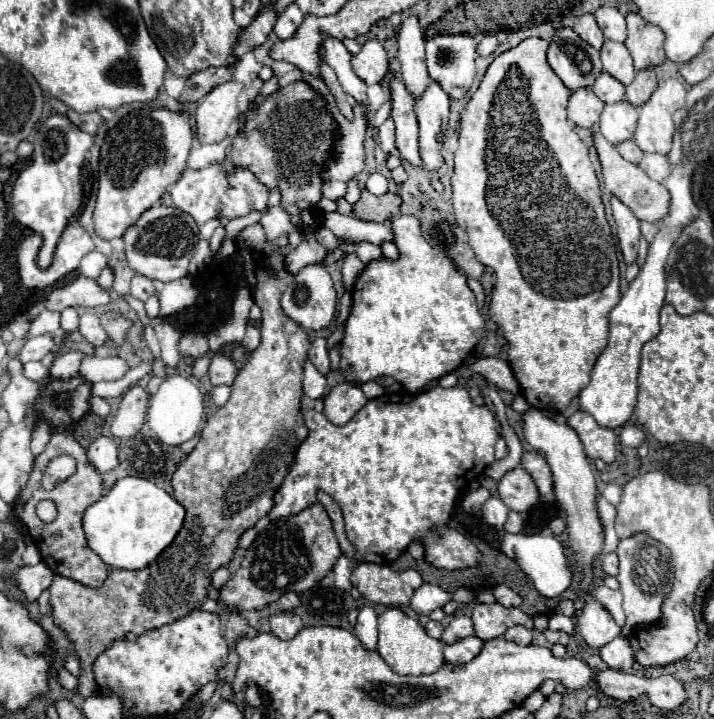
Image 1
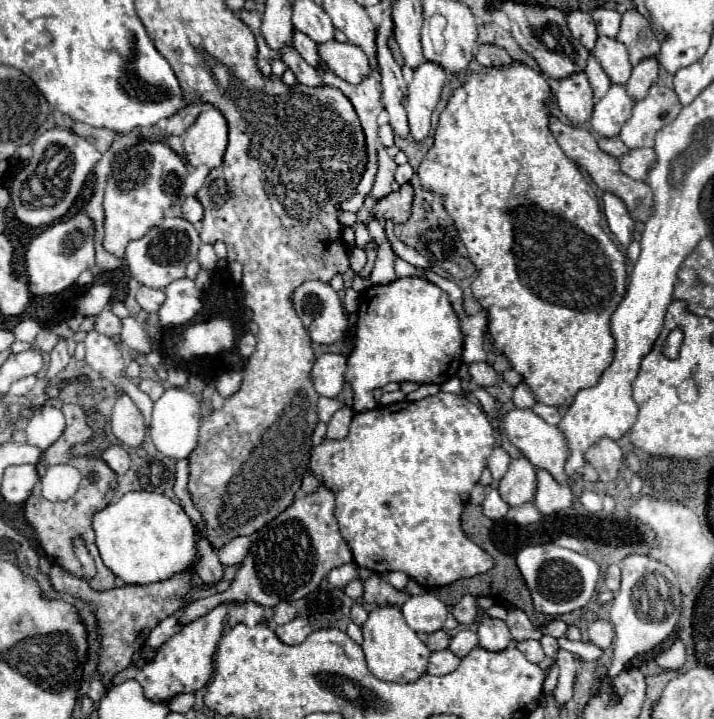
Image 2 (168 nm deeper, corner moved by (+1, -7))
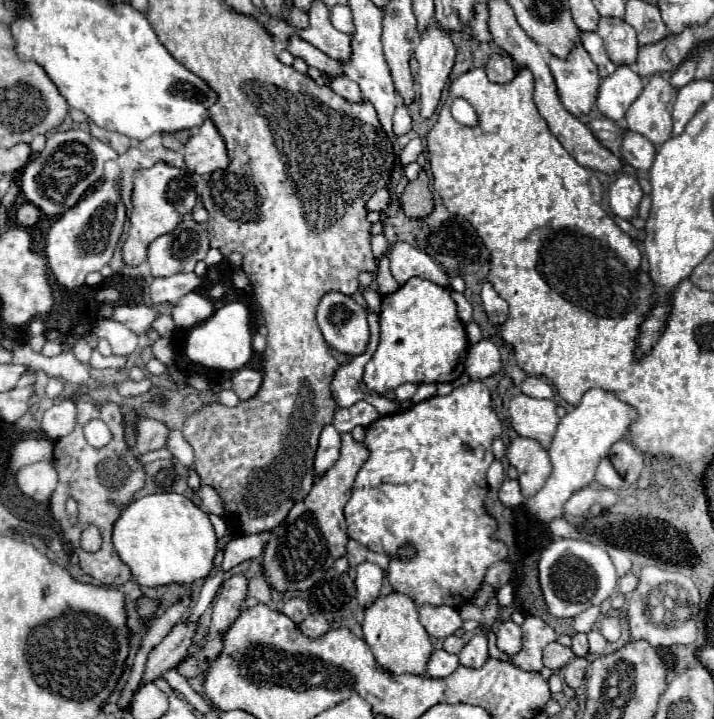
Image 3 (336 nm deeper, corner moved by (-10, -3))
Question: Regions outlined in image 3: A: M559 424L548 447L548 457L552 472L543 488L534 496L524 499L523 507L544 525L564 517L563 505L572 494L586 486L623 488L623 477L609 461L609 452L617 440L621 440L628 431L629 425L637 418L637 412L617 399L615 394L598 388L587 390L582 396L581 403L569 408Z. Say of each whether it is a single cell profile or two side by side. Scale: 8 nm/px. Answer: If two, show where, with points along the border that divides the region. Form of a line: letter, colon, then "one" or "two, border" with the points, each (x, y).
A: two, border (608, 457), (605, 457), (598, 464), (594, 475), (595, 483)

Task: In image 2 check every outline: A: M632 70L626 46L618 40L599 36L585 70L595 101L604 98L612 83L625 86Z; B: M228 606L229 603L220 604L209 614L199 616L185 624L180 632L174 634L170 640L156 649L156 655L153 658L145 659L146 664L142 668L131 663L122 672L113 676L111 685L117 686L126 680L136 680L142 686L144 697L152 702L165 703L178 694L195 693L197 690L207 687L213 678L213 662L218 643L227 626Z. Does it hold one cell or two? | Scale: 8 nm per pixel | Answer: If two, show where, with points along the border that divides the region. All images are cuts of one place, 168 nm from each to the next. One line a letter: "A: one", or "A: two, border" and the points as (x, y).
A: two, border (591, 54), (601, 68), (613, 82)
B: one

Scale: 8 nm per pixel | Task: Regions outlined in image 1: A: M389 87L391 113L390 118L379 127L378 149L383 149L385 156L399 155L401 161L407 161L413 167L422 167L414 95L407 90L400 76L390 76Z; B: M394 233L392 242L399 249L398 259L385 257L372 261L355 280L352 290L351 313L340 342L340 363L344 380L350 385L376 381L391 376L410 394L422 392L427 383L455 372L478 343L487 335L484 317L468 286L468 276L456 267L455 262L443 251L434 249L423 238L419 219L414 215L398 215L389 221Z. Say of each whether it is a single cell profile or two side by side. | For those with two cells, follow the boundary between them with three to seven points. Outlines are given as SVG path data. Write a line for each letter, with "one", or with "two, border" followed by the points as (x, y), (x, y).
A: two, border (390, 117), (394, 125), (395, 148), (398, 154)
B: one

